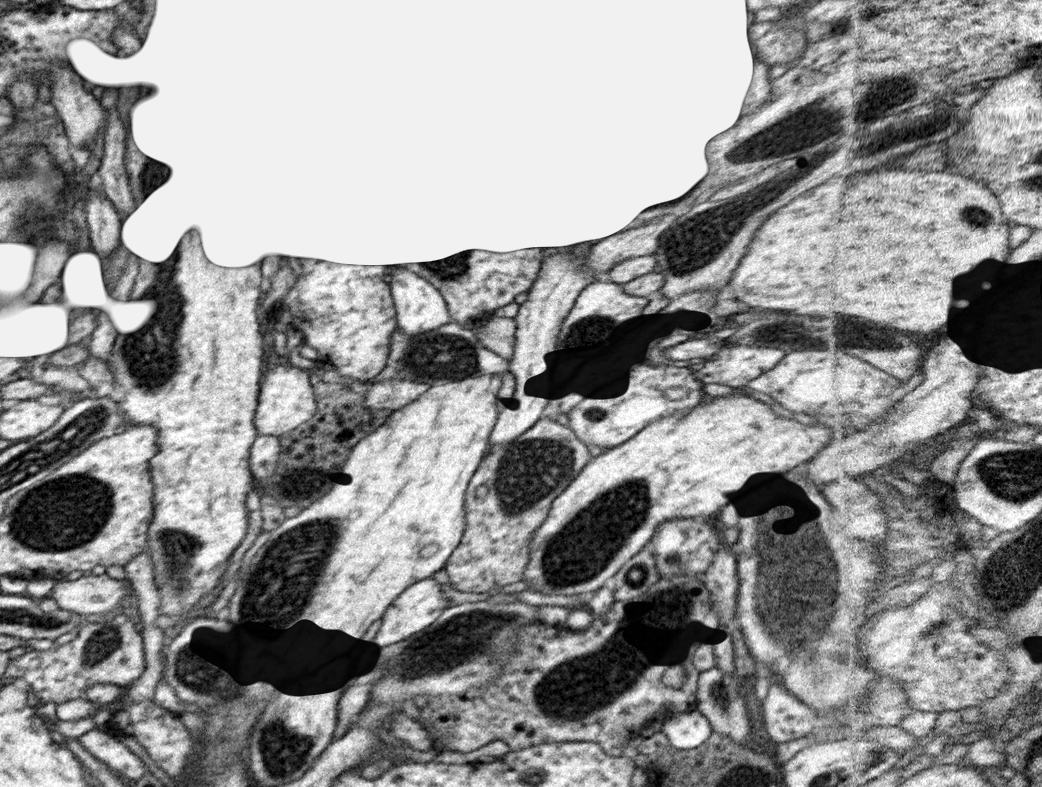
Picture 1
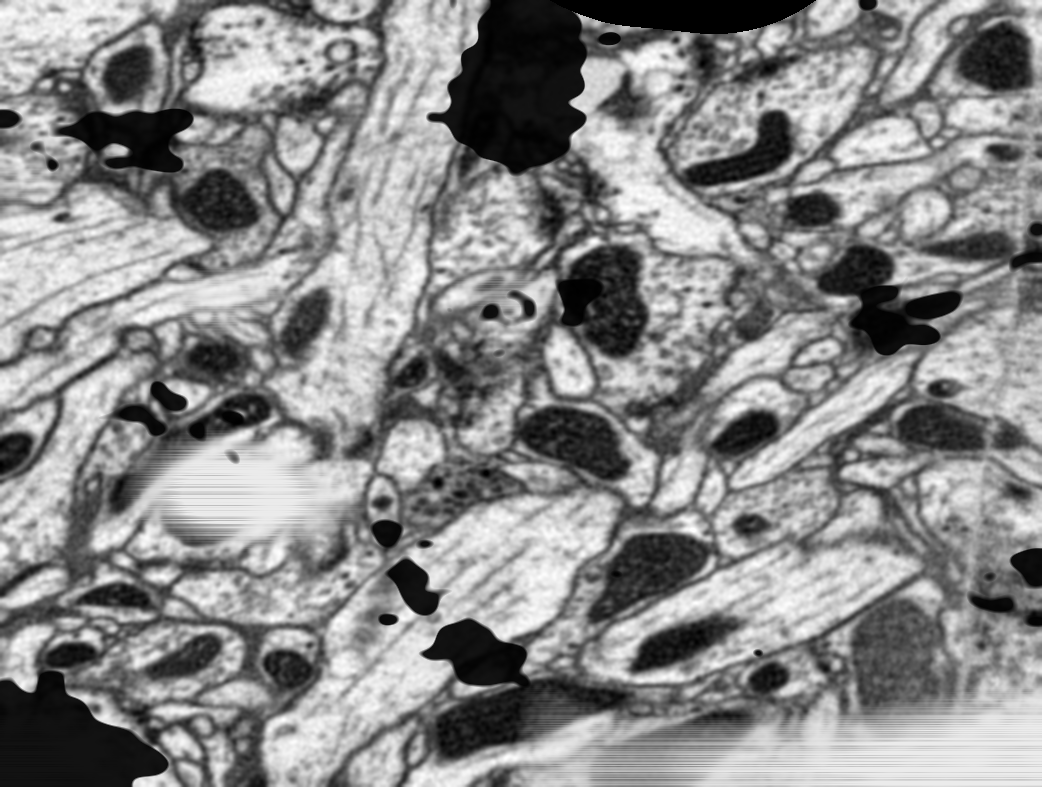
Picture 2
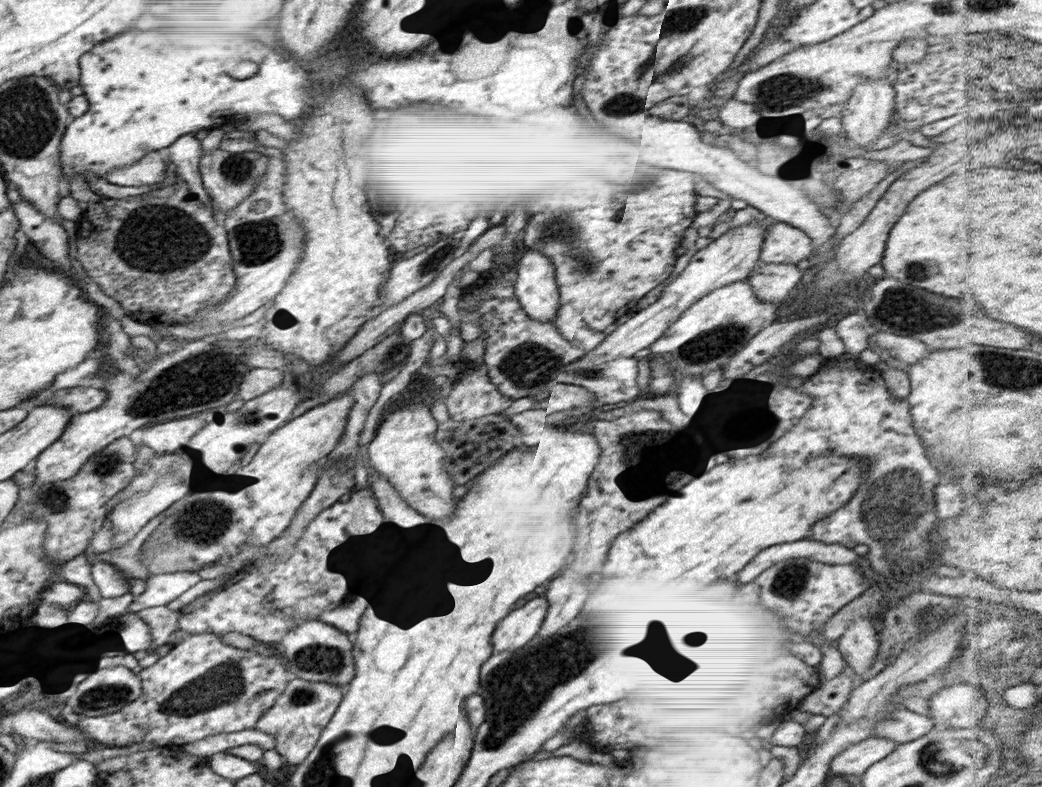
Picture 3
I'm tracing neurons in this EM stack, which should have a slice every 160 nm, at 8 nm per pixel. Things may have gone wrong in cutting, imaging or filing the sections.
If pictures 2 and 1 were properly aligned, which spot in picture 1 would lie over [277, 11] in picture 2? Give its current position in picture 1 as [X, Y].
[38, 4]

